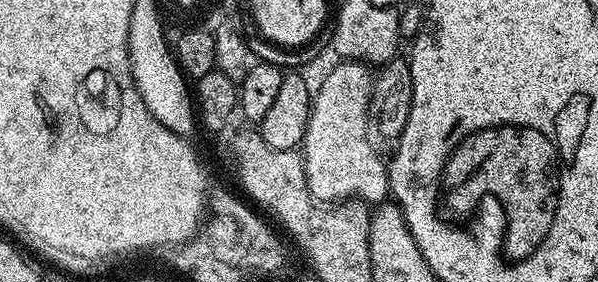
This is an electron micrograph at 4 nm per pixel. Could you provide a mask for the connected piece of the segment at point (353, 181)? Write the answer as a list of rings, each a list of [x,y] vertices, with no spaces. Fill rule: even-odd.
[[[345,61],[336,62],[337,66],[325,76],[320,82],[320,87],[315,87],[314,97],[312,99],[312,115],[308,117],[308,127],[304,133],[304,141],[302,143],[302,157],[304,160],[304,171],[308,177],[308,188],[312,191],[313,198],[324,204],[336,204],[339,198],[361,198],[364,202],[372,202],[371,204],[380,204],[389,197],[388,189],[388,167],[385,159],[380,159],[376,155],[376,150],[372,147],[372,142],[368,139],[368,128],[370,132],[370,111],[369,102],[372,99],[373,75],[368,75],[369,67],[363,61]]]

